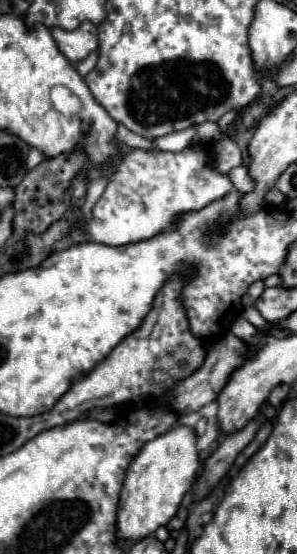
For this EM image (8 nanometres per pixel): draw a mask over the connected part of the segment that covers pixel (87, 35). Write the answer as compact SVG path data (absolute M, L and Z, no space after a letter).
M90 22L80 24L76 30L68 32L68 30L60 30L54 28L52 36L60 48L60 52L72 62L78 64L82 62L92 50L98 48L98 32L96 26Z

